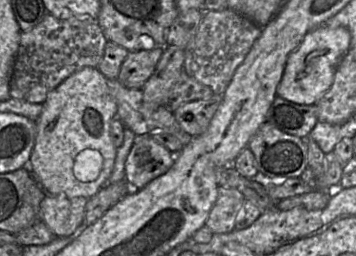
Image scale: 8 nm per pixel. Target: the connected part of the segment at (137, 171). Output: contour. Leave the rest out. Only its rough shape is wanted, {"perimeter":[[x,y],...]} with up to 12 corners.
{"perimeter":[[150,134],[135,135],[125,161],[129,191],[175,160]]}

